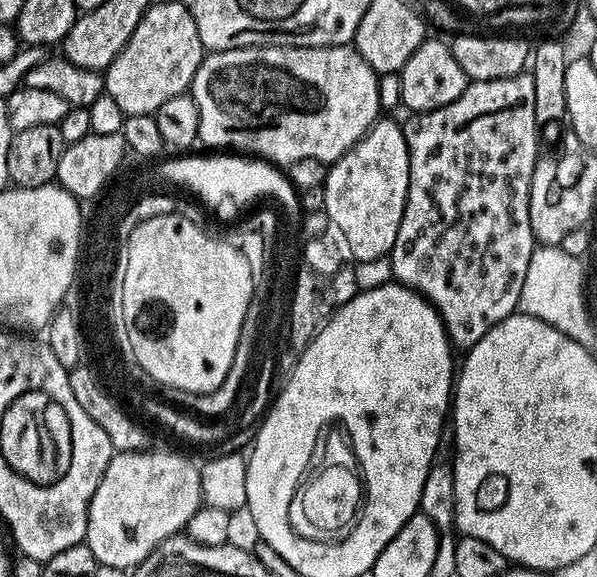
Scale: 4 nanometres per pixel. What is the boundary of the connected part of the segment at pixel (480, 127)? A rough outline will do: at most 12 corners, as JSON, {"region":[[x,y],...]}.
{"region":[[531,73],[407,116],[392,277],[456,349],[538,244]]}

